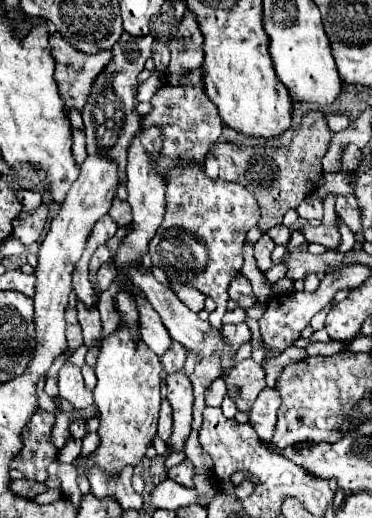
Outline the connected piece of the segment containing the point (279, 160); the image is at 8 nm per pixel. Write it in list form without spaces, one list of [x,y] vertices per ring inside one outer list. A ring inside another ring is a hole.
[[[310,110],[306,112],[306,116],[302,118],[302,124],[298,128],[298,134],[294,136],[290,148],[268,148],[268,146],[260,146],[260,148],[238,148],[234,144],[216,144],[210,154],[206,156],[206,162],[204,162],[204,172],[208,174],[208,178],[214,178],[214,180],[224,180],[224,182],[240,182],[242,186],[258,186],[258,204],[260,204],[260,210],[262,210],[262,218],[258,222],[258,228],[260,232],[268,232],[272,226],[278,226],[282,224],[282,218],[284,214],[290,210],[290,208],[298,208],[298,204],[310,196],[322,176],[322,164],[320,160],[324,158],[326,150],[328,150],[328,144],[330,144],[330,130],[328,130],[328,124],[326,124],[326,118],[322,112],[318,110]]]

